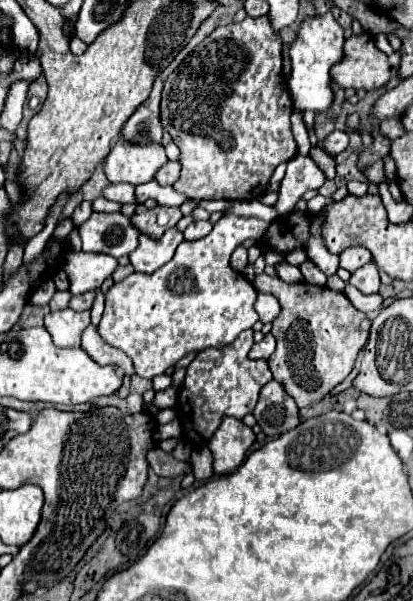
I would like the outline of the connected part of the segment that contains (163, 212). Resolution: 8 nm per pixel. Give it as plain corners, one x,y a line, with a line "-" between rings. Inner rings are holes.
144,204
136,206
134,216
130,218
132,226
136,226
142,234
148,234
150,238
160,238
164,230
176,226
183,217
180,208
166,208
166,206
156,206
156,208
146,208

